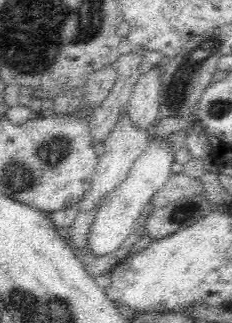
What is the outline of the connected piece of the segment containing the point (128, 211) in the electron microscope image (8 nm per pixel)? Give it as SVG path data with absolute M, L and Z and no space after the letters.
M151 138L147 152L139 156L139 160L131 167L131 172L127 178L117 187L114 188L101 202L97 208L95 218L88 229L88 236L85 250L91 253L95 258L105 256L121 248L126 239L133 234L137 218L146 208L149 198L157 192L169 180L172 175L171 165L174 162L174 153L171 152L166 138Z

